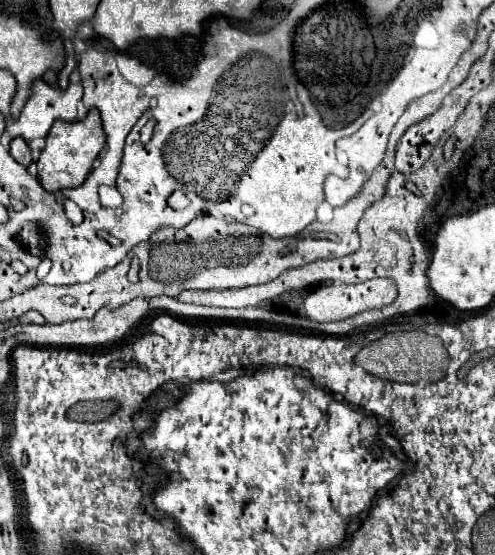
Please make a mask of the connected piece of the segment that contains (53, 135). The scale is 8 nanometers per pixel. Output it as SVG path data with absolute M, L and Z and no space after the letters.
M90 109L82 121L56 121L46 135L46 145L40 153L38 179L46 191L58 191L66 187L80 187L88 177L94 159L106 145L106 135L102 129L102 119L96 109Z

